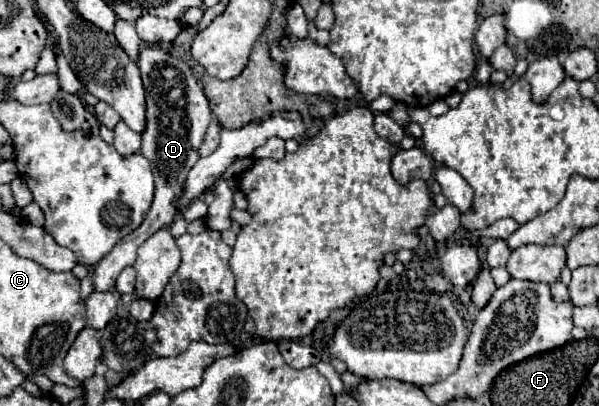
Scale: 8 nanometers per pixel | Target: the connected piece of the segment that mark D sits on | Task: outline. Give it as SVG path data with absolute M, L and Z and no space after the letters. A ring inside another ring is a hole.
M144 46L138 58L138 68L144 80L144 90L146 90L146 130L142 134L142 148L140 152L148 158L150 166L152 166L152 174L156 180L156 194L154 194L154 202L152 208L146 216L146 220L128 236L124 236L114 248L112 252L96 264L90 280L94 284L96 292L106 292L112 290L116 284L118 274L126 268L132 266L136 260L136 250L140 248L140 244L150 238L156 230L166 228L174 222L176 216L176 208L174 208L174 198L182 192L184 188L184 180L188 170L196 164L198 156L198 146L204 140L206 128L212 120L212 110L208 106L208 100L204 96L204 90L200 88L198 80L194 78L192 68L174 58L172 54L168 54L162 48L156 46Z

